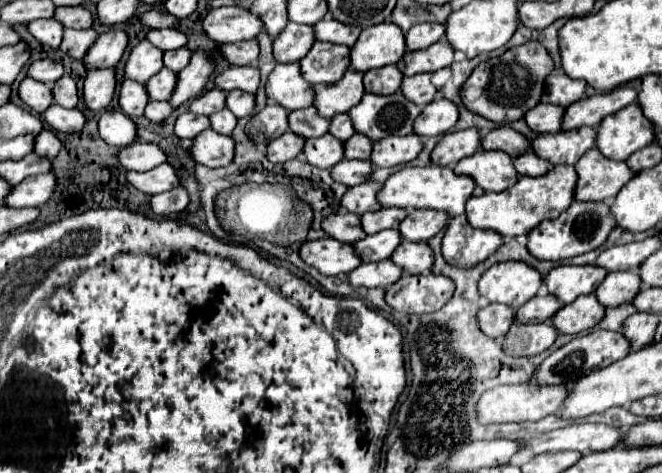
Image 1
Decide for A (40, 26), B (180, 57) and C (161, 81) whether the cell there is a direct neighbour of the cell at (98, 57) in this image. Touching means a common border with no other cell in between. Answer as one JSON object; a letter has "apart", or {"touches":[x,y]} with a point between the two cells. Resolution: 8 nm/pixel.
{"A":"apart","B":"apart","C":"apart"}

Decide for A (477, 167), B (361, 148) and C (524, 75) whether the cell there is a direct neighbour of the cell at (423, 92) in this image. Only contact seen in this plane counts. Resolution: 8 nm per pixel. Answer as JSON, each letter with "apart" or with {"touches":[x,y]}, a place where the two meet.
{"A":"apart","B":"apart","C":"apart"}

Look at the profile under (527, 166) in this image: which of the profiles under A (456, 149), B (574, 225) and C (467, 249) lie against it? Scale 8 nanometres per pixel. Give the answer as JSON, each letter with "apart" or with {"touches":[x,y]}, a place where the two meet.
{"A":"apart","B":"apart","C":"apart"}

